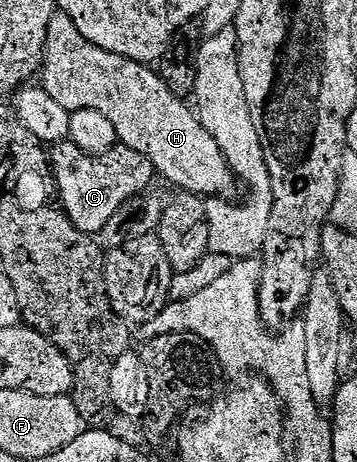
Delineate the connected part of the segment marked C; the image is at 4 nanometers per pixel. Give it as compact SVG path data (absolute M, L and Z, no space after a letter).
M69 139L54 146L51 162L55 176L61 178L57 188L67 195L67 205L69 205L71 213L73 215L77 213L77 217L81 217L81 219L77 219L77 223L81 227L97 229L103 225L103 219L111 217L121 203L133 200L148 190L146 187L153 175L155 176L155 168L150 160L139 153L121 147L114 152L115 159L103 161L99 165L94 160L83 161L83 159L79 159L77 173L75 173L75 159L77 159L75 151L77 148L78 145Z

